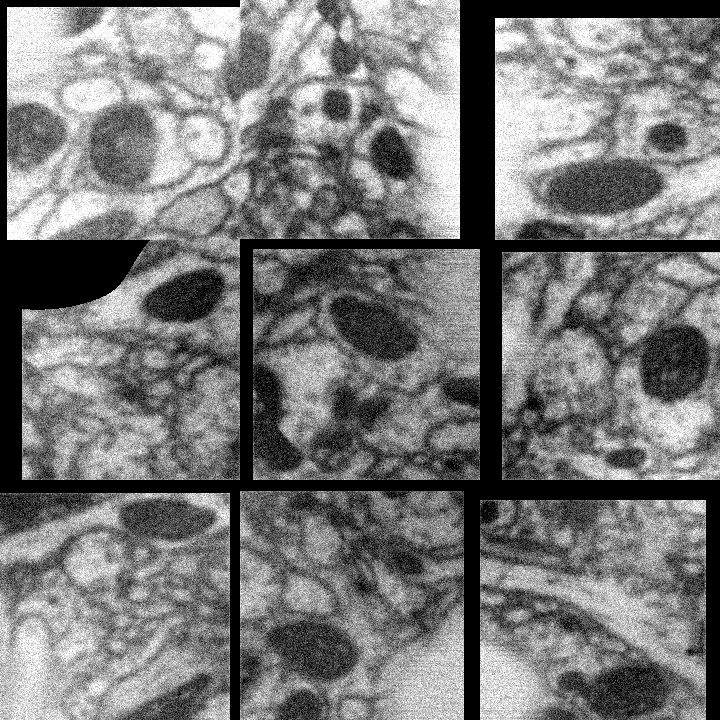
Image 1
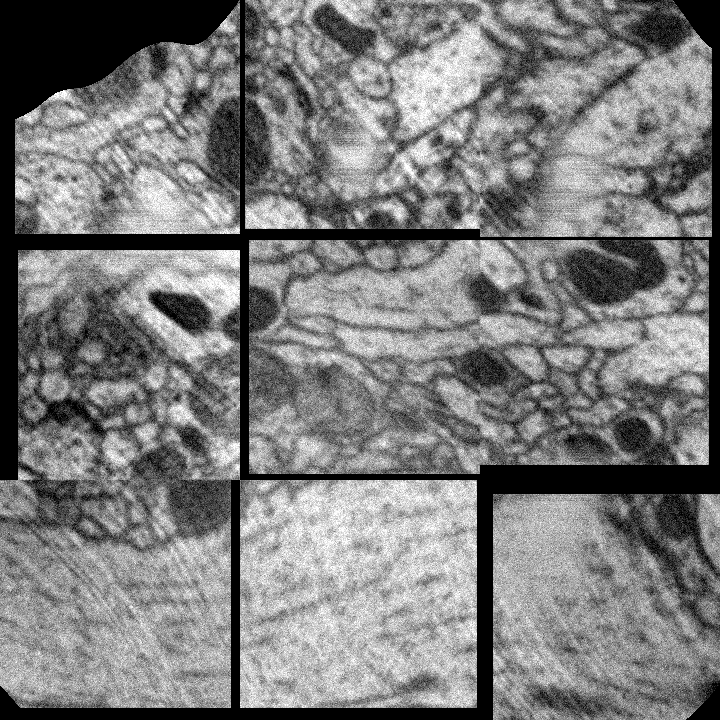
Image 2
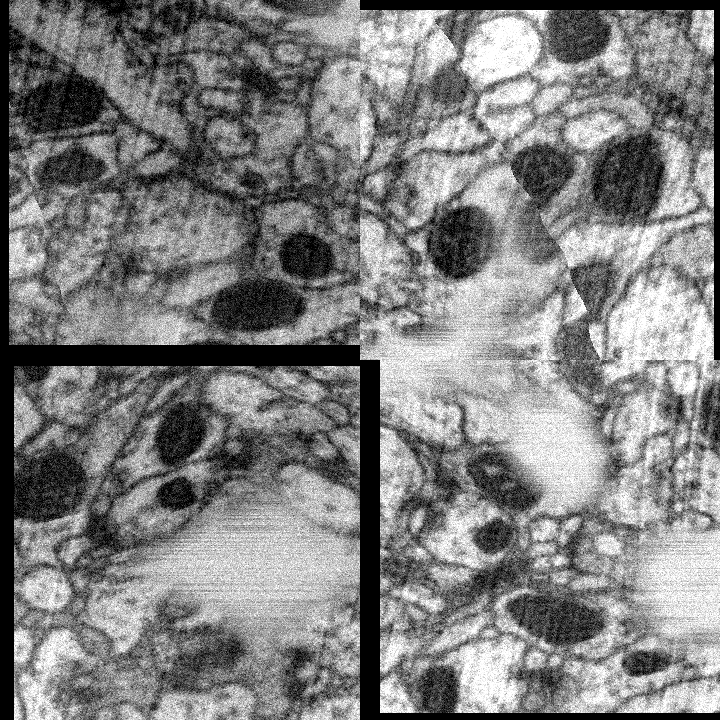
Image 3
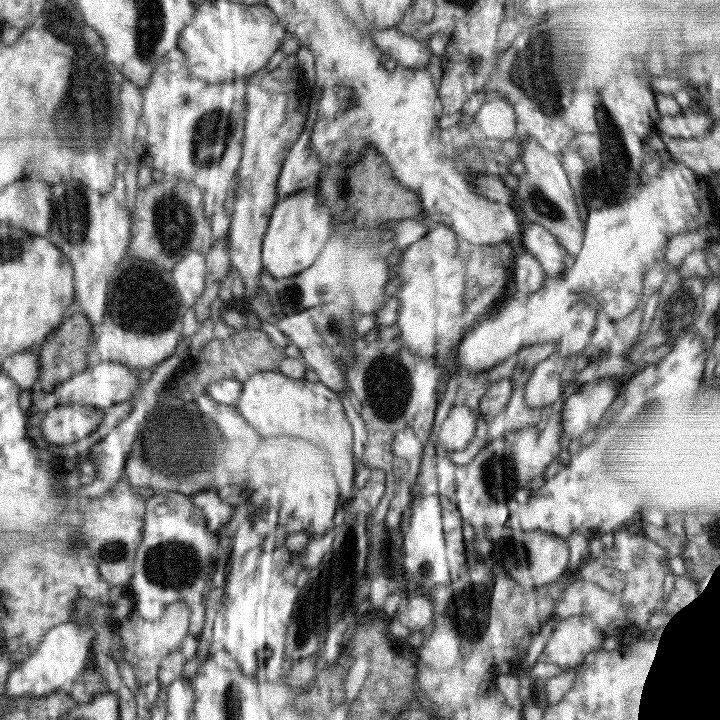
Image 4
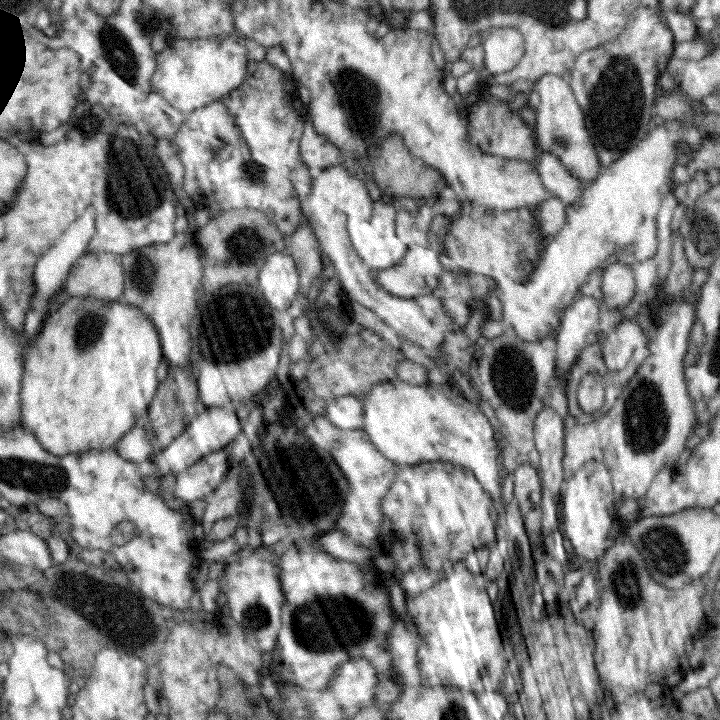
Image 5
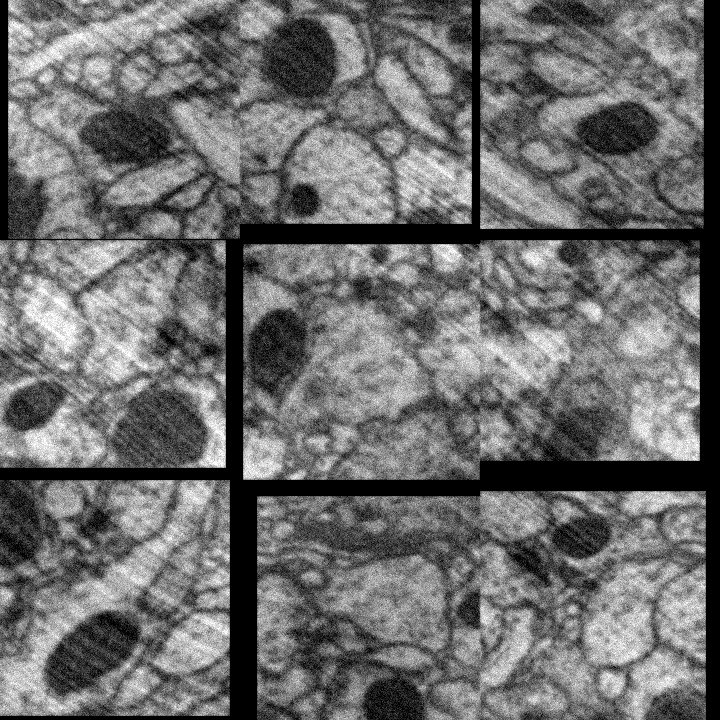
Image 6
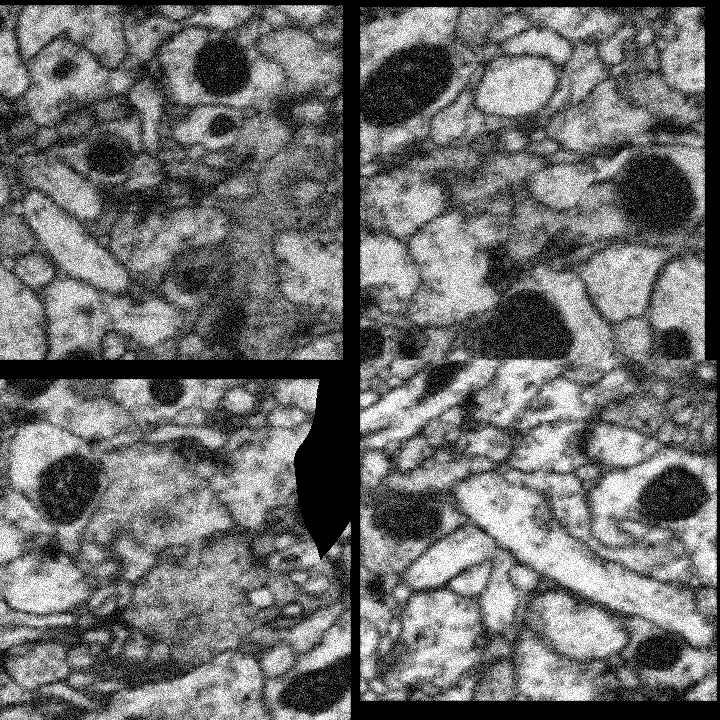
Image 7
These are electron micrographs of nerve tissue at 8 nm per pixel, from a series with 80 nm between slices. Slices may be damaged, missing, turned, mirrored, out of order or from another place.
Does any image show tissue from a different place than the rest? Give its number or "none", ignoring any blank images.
2

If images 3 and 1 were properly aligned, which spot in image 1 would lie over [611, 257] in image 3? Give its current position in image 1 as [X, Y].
[100, 229]

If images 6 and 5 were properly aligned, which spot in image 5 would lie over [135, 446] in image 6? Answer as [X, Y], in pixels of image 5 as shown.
[115, 153]

